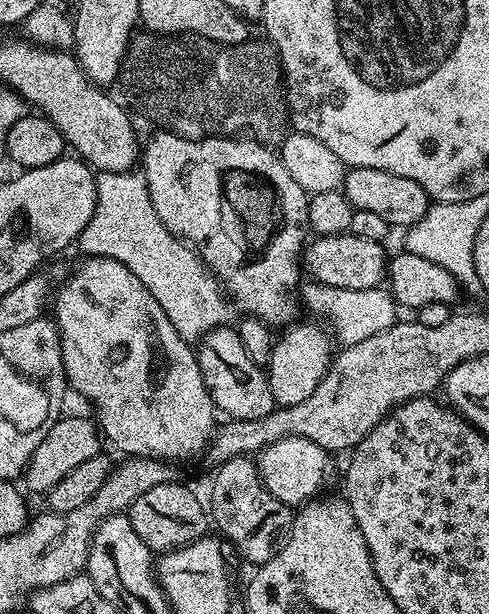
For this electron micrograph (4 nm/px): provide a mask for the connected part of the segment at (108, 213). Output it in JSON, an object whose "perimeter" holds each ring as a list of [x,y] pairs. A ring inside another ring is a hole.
{"perimeter":[[[138,170],[96,174],[93,217],[89,217],[89,225],[79,234],[77,247],[87,257],[100,255],[121,261],[157,297],[157,305],[165,309],[165,317],[169,317],[173,329],[186,343],[198,344],[214,327],[228,322],[229,303],[224,288],[199,256],[161,225],[161,217],[157,217],[157,209],[153,209],[149,197],[147,178]]]}

